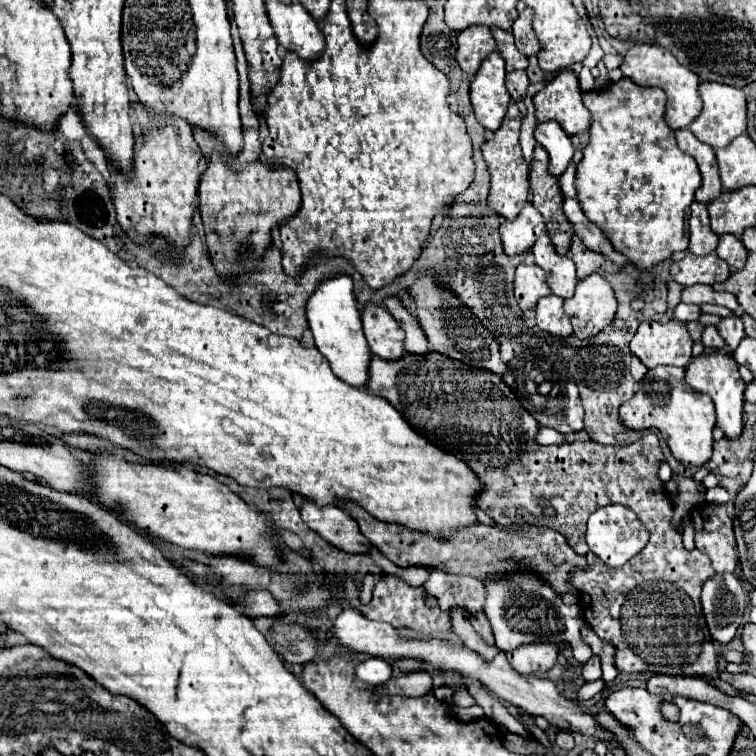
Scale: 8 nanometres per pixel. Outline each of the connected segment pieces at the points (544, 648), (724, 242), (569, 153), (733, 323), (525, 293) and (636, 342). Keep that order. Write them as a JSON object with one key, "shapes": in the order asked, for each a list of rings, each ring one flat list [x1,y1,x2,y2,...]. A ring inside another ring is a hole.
{"shapes":[[[523,644,521,648,515,648,513,652,507,652,507,660,513,666,515,672,521,674,535,674,535,672,547,672,557,662,557,646,555,644]],[[729,234,719,238,719,246,717,246,715,252,721,260,725,260,731,266,731,270,741,270,745,266,747,256,749,256,743,242,735,236,729,236]],[[551,120,551,122,543,122,537,126,535,140,549,154,549,174,559,178,567,170,573,158,573,144,569,136,563,132,563,128,557,122]],[[727,316,727,318,721,318,721,322,717,324,717,332,719,336,727,342,727,346,731,350,735,350,739,346,739,342,745,338,745,332,743,332,743,322,739,316]],[[519,264,515,272,515,300,521,310,535,308,537,300,549,294,549,288,545,284,545,272,539,266,527,266]],[[673,320,669,324,641,322,629,348,651,370,655,366,685,368,691,360,691,346,685,322]]]}

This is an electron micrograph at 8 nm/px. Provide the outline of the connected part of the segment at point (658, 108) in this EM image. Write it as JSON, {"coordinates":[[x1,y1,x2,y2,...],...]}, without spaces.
{"coordinates":[[629,78,609,82,603,90,583,94,583,104,591,110,593,124,589,128,591,140,583,150,585,156,577,166,577,200,585,216,605,232,613,248,625,254,637,268,651,268,675,252,687,250,685,212,701,186,697,162,677,146,675,132,665,122,665,102,667,96,661,88,643,88]]}

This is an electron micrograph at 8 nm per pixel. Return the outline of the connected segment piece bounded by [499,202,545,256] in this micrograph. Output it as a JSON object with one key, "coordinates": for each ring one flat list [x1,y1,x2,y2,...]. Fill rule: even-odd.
{"coordinates":[[527,202,525,208,521,210,521,216,517,216,513,222,503,222,499,228,505,254,517,256,529,252,543,230,545,230,543,216]]}

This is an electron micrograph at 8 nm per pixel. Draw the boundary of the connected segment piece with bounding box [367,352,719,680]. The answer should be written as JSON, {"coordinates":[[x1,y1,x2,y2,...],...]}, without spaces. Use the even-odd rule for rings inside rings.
{"coordinates":[[437,352,425,356,405,354,401,360,395,362,387,362,373,356,367,390,375,396,389,400,417,432,421,432,429,440,433,434,433,442,437,446,469,464,469,468,481,478,485,486,485,492,477,496,477,504,495,522,499,522,505,528,523,524,553,528,565,536,567,544,575,548,577,554,587,558,587,570,573,572,571,582,581,594,579,606,583,608,583,616,587,618,589,626,601,640,615,644,615,664,621,672,703,676,707,680,719,678,717,652,711,642,711,634,707,630,699,600,701,584,709,576,713,576,715,570,711,566,711,560,703,556,703,552,685,550,681,534,671,528,673,504,665,496,663,482,657,476,663,454,655,434,645,434,641,440,629,446,601,446,591,440,571,442,563,446,539,446,533,440,539,424,533,420,529,412,525,412,517,404,511,388,501,380,501,376,487,370,471,368,467,364,461,364,459,360,451,360],[541,498,551,502,555,516,547,516,545,510,541,510],[607,504,623,504,631,508,651,532,649,544,621,568,609,568,585,544,585,526,589,514,595,508]]}

